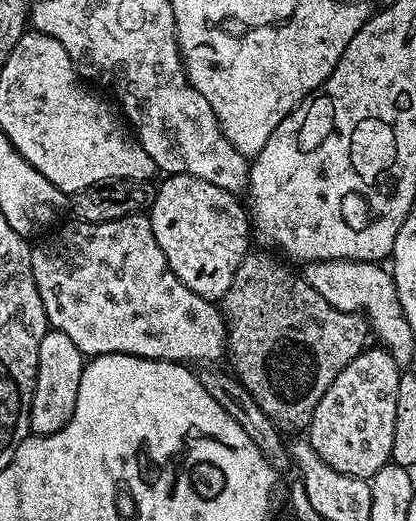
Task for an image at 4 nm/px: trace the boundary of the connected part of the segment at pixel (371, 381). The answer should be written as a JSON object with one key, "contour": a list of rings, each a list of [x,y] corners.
{"contour":[[[380,347],[369,349],[359,353],[350,362],[349,371],[339,375],[332,383],[330,390],[320,399],[308,430],[310,446],[323,466],[343,478],[373,478],[374,473],[383,469],[390,461],[392,435],[396,423],[396,391],[400,377],[398,373],[393,373],[396,367],[389,353]]]}

